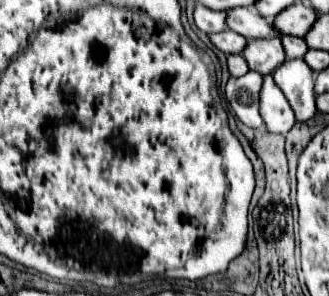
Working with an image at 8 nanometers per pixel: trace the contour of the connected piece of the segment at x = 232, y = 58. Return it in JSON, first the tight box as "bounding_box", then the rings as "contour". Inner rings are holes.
{"bounding_box":[227,55,249,77],"contour":[[[227,55],[227,65],[229,65],[229,73],[231,73],[231,77],[241,77],[241,75],[245,75],[247,71],[249,71],[249,67],[247,67],[247,63],[245,63],[245,59],[243,59],[243,55]]]}

